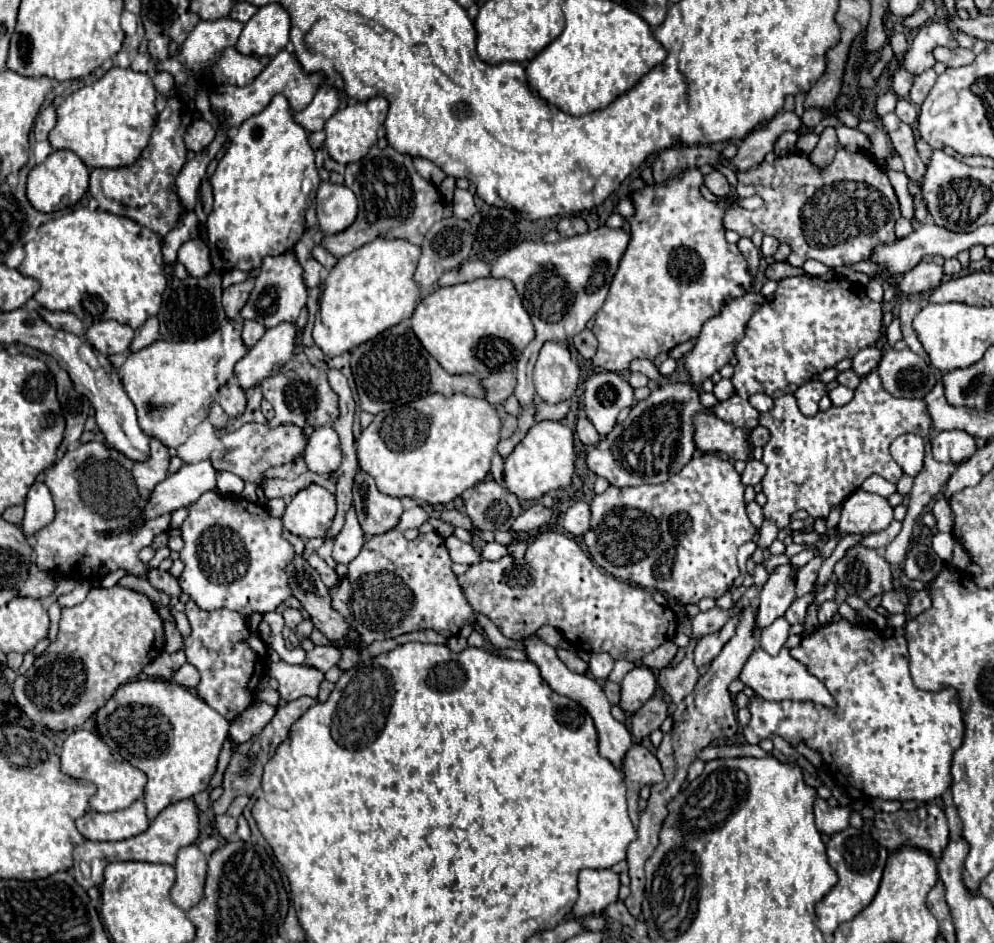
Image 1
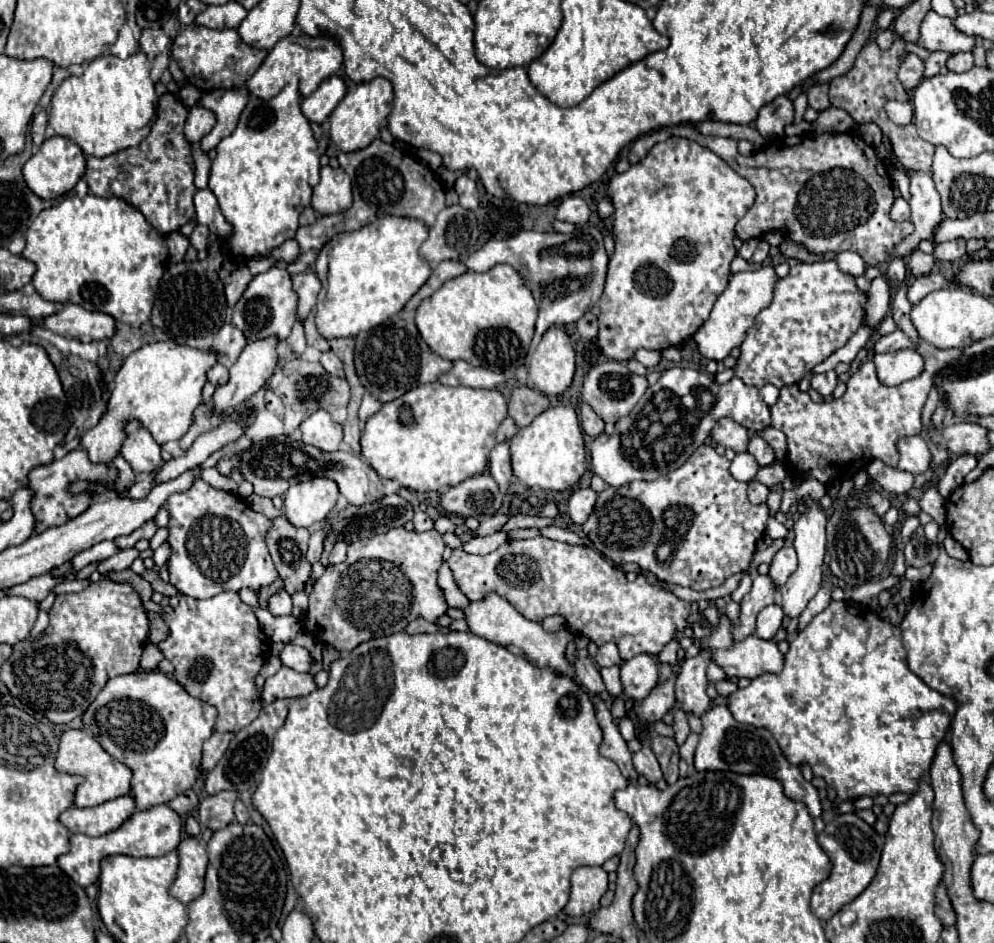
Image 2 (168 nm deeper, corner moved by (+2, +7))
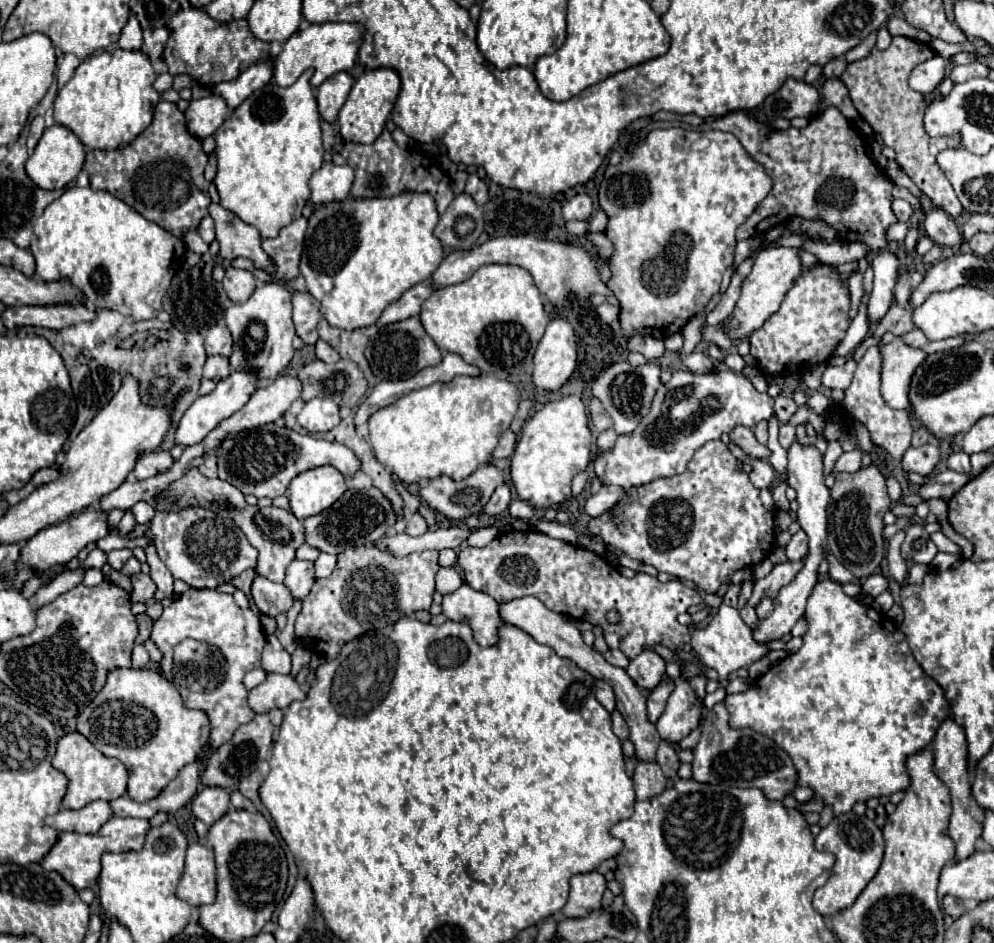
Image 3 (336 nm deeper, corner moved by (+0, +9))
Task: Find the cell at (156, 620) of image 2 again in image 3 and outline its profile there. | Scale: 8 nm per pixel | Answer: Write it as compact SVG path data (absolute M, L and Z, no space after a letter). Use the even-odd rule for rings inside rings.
M137 615L137 625L139 625L139 637L137 643L145 643L151 635L151 627L153 627L153 619L149 615Z

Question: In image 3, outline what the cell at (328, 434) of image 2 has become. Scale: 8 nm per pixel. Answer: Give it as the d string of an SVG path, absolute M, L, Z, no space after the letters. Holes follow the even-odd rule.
M317 397L315 401L305 403L297 415L297 423L309 433L331 431L339 425L339 421L339 407L333 401L327 401L327 397Z

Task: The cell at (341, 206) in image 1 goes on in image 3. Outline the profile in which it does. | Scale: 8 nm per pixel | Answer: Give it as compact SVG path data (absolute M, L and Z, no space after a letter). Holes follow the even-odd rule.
M323 163L323 167L315 171L309 181L311 201L315 205L343 201L349 197L351 185L353 185L353 169L349 165Z

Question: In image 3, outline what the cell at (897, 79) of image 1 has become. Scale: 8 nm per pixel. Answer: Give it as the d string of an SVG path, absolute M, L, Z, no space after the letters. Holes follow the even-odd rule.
M939 55L927 59L925 63L919 63L909 75L909 87L923 95L933 93L933 89L945 77L945 67L947 67L947 61Z

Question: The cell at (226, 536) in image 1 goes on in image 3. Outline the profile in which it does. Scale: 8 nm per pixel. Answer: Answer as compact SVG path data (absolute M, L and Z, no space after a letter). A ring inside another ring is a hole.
M201 505L181 511L157 511L151 521L151 535L161 561L175 579L185 581L193 589L215 589L239 577L245 569L255 567L259 553L247 541L235 521Z

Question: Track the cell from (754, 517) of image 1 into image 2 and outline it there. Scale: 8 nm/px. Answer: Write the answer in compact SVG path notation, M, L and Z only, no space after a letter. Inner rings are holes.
M753 479L753 481L749 483L747 495L749 495L749 501L751 501L751 503L765 503L765 501L767 501L767 495L769 495L769 489L767 489L763 483L759 483L757 479Z

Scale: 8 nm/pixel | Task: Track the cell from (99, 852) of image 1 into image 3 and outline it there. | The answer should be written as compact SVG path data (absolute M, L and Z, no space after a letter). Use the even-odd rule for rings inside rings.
M111 817L99 833L95 835L79 835L79 833L61 833L57 845L49 851L49 855L43 859L43 869L51 869L61 873L75 889L93 887L101 869L101 855L107 851L141 851L145 845L145 837L149 833L151 825L147 819L133 819L133 817Z

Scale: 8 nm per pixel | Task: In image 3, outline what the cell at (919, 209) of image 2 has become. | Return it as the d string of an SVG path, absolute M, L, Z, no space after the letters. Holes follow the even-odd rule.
M933 207L931 211L925 213L925 233L937 245L961 247L961 235L955 225L955 219L941 207Z

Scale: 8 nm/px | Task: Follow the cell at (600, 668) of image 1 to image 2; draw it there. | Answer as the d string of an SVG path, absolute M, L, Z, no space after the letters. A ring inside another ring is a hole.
M605 643L599 647L597 655L595 655L595 661L599 667L611 667L611 665L621 665L621 657L619 657L619 651L617 651L617 645L615 643Z

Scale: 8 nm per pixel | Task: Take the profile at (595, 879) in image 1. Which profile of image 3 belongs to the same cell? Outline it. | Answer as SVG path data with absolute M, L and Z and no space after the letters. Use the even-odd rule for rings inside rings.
M597 871L579 873L571 877L569 901L561 909L565 917L585 917L589 911L601 907L601 897L605 891L605 877Z

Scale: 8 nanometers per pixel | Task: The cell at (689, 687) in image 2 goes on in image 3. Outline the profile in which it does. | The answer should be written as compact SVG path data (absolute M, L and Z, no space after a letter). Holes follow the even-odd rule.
M667 663L667 675L675 683L675 691L671 693L663 715L657 721L657 731L663 739L671 743L679 743L693 729L697 729L703 713L703 705L691 689L689 681L681 677L679 665Z

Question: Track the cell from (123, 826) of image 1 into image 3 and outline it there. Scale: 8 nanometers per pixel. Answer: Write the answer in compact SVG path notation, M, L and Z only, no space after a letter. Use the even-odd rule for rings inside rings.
M93 801L83 809L61 809L59 813L51 815L45 819L49 827L55 831L75 831L75 833L97 833L109 819L113 817L111 813L111 803L109 801Z

